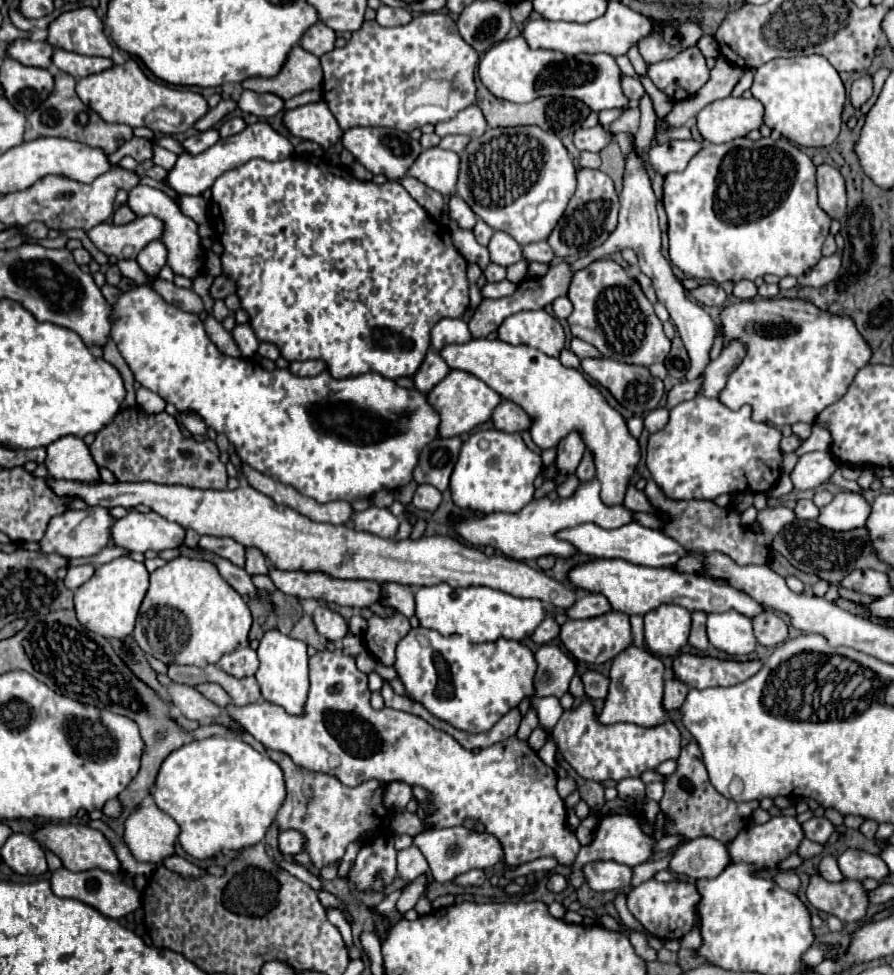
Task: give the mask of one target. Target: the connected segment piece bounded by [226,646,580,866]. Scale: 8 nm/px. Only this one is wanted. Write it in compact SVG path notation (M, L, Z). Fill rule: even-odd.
M338 646L336 650L322 650L318 654L314 654L310 658L310 692L308 692L308 700L306 700L306 708L304 708L304 714L302 716L290 716L282 706L278 704L270 704L270 702L260 702L260 704L250 704L250 706L234 706L234 704L228 704L226 706L228 710L228 716L240 724L244 730L248 730L258 742L262 742L266 748L270 750L278 750L278 752L284 752L288 754L294 764L306 768L306 770L312 770L312 772L324 772L324 774L330 774L334 778L338 778L342 784L346 786L360 786L362 782L366 780L378 780L378 782L394 782L394 780L400 780L400 782L408 782L408 784L418 784L422 786L424 790L428 790L430 794L430 806L434 806L436 810L434 812L426 812L426 818L418 818L416 814L410 814L410 812L404 812L404 818L392 818L390 822L390 828L394 834L408 834L408 836L416 836L420 834L422 830L426 830L426 826L432 826L432 828L452 828L452 826L460 826L466 818L474 818L478 822L482 822L486 826L486 832L492 834L494 838L498 838L498 842L502 844L502 850L504 850L504 862L510 864L510 866L520 866L520 864L526 864L530 860L536 860L536 858L544 858L544 856L550 856L554 858L560 866L570 866L580 850L580 842L578 838L574 836L572 830L566 828L566 806L564 806L564 800L558 796L558 790L556 790L556 782L558 782L558 776L556 776L556 770L554 768L546 768L546 764L542 764L542 760L538 760L538 752L528 744L528 740L518 740L516 736L504 740L504 742L498 742L494 746L488 746L480 752L470 752L466 748L462 748L450 734L442 732L442 730L436 730L432 728L426 720L422 720L420 716L414 716L414 714L408 714L408 712L400 712L400 710L394 710L394 708L382 708L382 710L374 710L370 706L370 690L368 690L368 678L364 672L360 672L356 668L356 662L354 662L354 656L348 656L342 652L342 648Z

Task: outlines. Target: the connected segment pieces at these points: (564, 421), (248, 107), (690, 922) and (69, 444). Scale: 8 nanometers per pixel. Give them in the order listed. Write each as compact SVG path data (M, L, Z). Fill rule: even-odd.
M470 340L466 344L448 344L446 348L442 348L442 352L438 352L446 364L454 370L464 370L470 372L474 376L478 376L482 382L486 382L492 390L496 390L502 398L512 400L514 404L522 406L526 410L526 414L532 418L532 428L530 428L530 436L534 440L534 444L542 450L546 448L554 448L558 446L558 440L562 440L566 434L570 434L572 430L578 430L588 446L590 452L594 452L594 462L596 462L596 474L598 480L602 482L602 502L604 504L622 504L624 494L626 494L626 486L630 482L630 476L634 474L634 468L640 462L640 446L638 440L630 436L628 428L626 428L626 420L606 402L606 398L600 394L598 388L594 388L592 384L588 384L588 380L574 368L566 368L560 364L558 358L546 356L544 352L530 348L530 346L512 346L506 344L502 340Z
M244 90L240 100L238 100L238 108L242 112L268 118L268 116L278 114L284 108L284 100L274 96L274 94L258 94L258 92Z
M648 880L636 888L632 888L626 896L626 906L632 912L632 916L656 938L660 940L680 940L686 932L694 926L694 908L698 906L700 896L696 892L696 886L692 882L658 882Z
M62 436L60 440L46 446L48 476L56 480L78 480L92 484L98 476L98 466L94 464L88 446L82 438Z

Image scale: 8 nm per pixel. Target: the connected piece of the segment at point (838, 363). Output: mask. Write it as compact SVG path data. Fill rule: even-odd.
M758 296L758 298L752 298L752 300L740 300L740 302L736 302L736 304L730 304L730 306L724 306L724 308L722 308L722 312L720 312L720 322L722 322L720 334L724 336L724 344L730 344L732 340L738 340L738 342L746 348L744 360L742 360L740 366L730 374L726 386L724 386L722 392L720 392L720 402L722 402L724 406L728 406L730 410L738 410L738 408L742 408L744 404L752 406L752 416L754 416L754 420L758 420L758 422L772 422L772 424L776 424L776 426L794 424L794 422L810 422L810 424L812 424L826 406L838 402L838 400L846 394L846 390L848 390L848 386L852 384L856 372L862 370L864 366L868 366L868 364L870 364L870 358L872 358L870 346L866 344L866 340L862 340L862 334L858 332L854 320L850 320L850 316L834 316L832 312L822 312L820 308L814 308L814 304L810 304L808 300L800 300L800 298L770 298L770 300L764 300L764 298Z

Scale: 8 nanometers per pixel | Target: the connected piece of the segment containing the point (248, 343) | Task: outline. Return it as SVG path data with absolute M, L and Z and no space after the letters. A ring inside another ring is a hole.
M236 324L232 330L232 336L234 336L234 340L242 352L242 358L252 358L256 354L260 342L248 324Z

